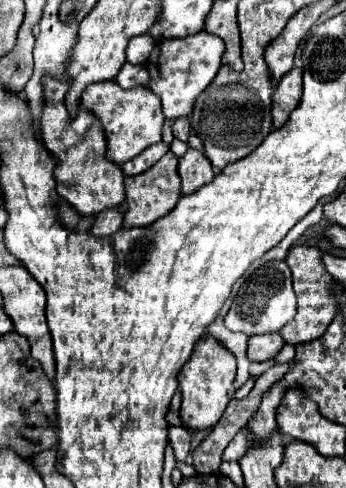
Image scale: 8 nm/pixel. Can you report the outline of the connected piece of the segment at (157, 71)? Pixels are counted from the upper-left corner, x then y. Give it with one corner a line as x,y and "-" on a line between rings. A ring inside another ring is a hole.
205,30
185,38
163,38
157,42
147,62
147,70
151,74
149,88
161,98
163,114
169,120
191,114
197,96
211,84
217,70
221,68
223,52
225,52
223,40
219,40
219,36
209,34

